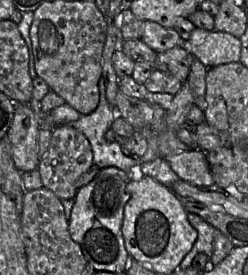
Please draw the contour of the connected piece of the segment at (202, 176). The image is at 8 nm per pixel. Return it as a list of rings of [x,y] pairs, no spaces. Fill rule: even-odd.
[[[191,149],[165,158],[179,179],[198,187],[214,184],[206,153]]]

